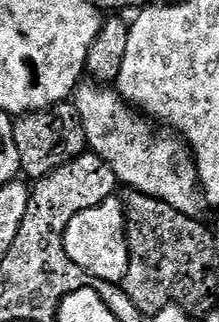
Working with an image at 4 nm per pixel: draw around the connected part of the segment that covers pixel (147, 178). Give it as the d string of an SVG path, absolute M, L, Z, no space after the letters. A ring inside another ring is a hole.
M82 82L73 92L71 102L83 125L86 148L111 165L111 173L115 173L118 184L162 199L171 205L171 209L184 215L193 217L198 214L197 160L184 139L164 130L153 131L154 124L142 112L130 107L109 85Z

